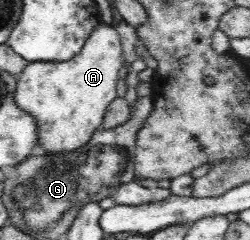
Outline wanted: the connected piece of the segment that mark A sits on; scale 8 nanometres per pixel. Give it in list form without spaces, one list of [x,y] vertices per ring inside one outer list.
[[[97,23],[76,57],[68,61],[32,61],[17,76],[16,105],[36,120],[39,145],[46,154],[66,154],[86,145],[103,123],[104,113],[118,95],[116,82],[122,67],[122,47],[116,28]]]

